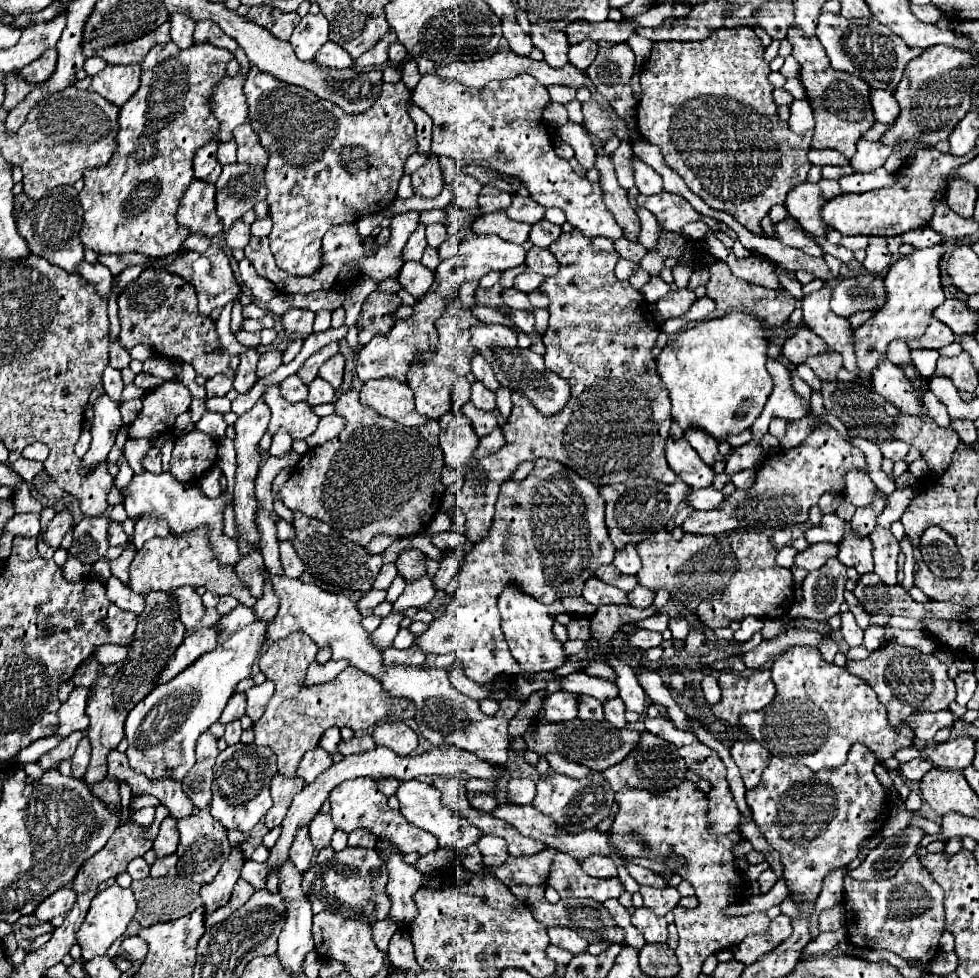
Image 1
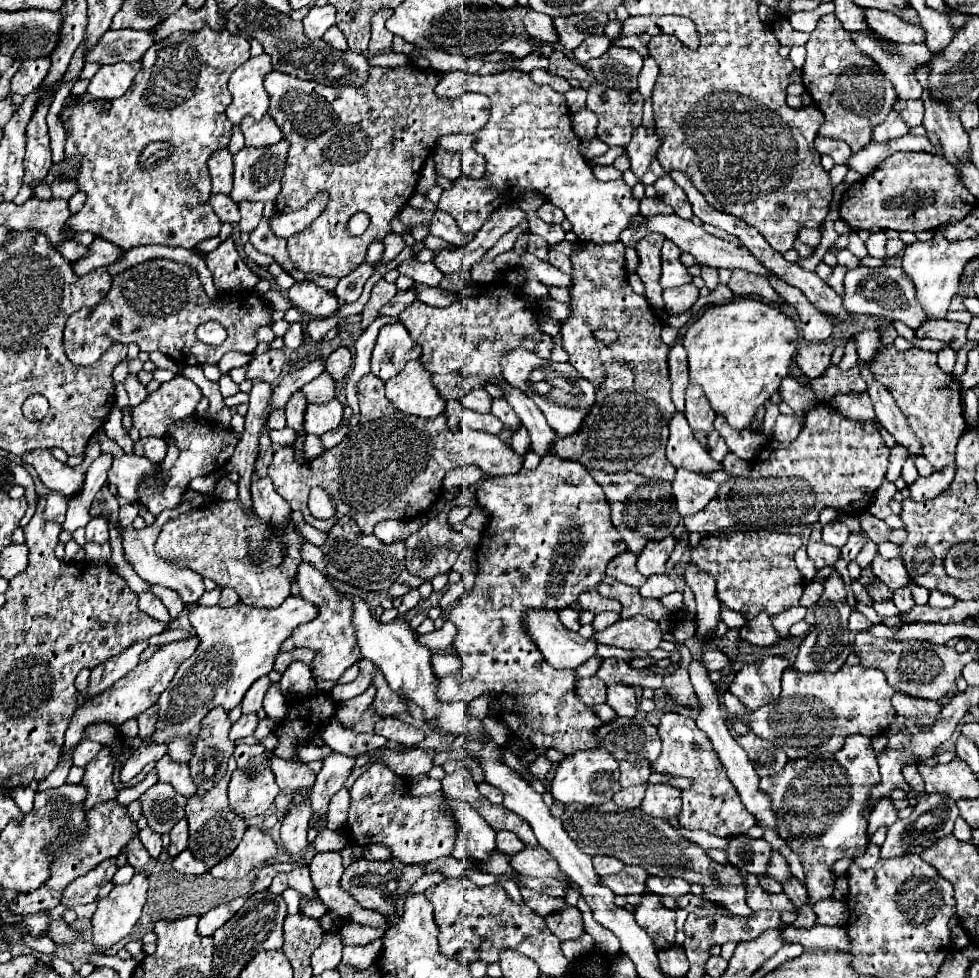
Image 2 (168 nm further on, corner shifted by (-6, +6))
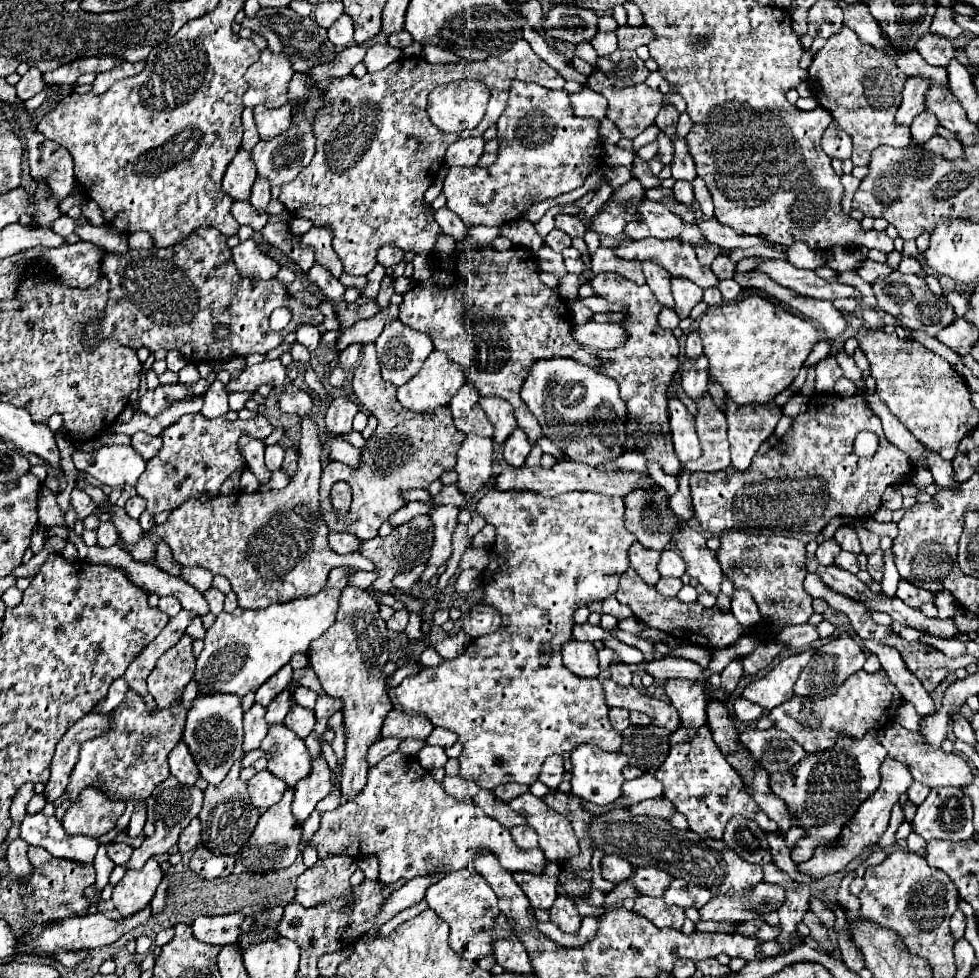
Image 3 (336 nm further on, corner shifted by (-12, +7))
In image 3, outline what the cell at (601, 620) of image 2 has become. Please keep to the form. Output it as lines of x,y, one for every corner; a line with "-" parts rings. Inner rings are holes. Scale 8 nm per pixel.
628,617
628,619
624,619
624,621
618,621
618,629
628,631
628,633
632,633
632,635
636,635
642,625
644,625
644,623
638,621
638,617

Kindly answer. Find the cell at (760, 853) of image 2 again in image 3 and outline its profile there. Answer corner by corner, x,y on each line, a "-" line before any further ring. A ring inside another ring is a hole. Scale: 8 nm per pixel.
740,815
728,821
724,829
724,843
754,865
766,865
772,861
772,851
764,831
754,821

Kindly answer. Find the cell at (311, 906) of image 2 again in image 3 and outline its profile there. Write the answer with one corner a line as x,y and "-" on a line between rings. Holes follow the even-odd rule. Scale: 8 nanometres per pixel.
330,857
318,861
296,879
296,901
304,907
320,905
350,895
350,875
356,871
356,859

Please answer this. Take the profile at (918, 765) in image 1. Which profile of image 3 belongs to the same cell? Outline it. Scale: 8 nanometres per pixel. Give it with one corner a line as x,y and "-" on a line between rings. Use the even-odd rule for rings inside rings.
912,783
910,787
908,787
908,797
910,797
910,801
912,803
916,803
916,805
920,805
926,797
928,797
928,793
930,793
930,787
924,787
922,783

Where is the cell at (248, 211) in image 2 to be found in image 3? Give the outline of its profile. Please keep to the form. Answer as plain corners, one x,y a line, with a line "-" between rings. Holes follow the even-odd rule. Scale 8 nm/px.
258,179
258,181
252,185
252,195
250,195
248,201
250,201
250,205
252,205
254,209
258,209
260,213
266,211
268,203
270,203
270,185
268,185
268,181

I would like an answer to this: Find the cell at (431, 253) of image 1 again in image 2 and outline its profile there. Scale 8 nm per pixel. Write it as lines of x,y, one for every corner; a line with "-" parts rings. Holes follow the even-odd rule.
454,248
454,250
442,250
436,254
434,264
444,272
452,274
462,270
462,258
464,258
464,248

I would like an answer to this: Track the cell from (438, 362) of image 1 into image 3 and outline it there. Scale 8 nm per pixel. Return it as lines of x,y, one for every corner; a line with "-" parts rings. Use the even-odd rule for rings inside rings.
468,237
464,241
458,241
452,259
436,263
432,277
428,281
418,283
408,293
404,293
404,301
400,305
400,319
404,325
420,333
428,333
434,343
434,349
444,351
448,355
448,361
458,363
462,371
466,373
466,379
470,379
476,385
480,395
496,395
508,401
514,401
516,397
514,415
518,419
518,425
526,431
526,435
530,437
530,443
534,445
536,439
542,435
542,429
536,417
528,409
522,407
520,387
528,375
530,365
536,359
568,357
578,349
578,343
570,337
572,323
568,315
568,305
554,293
554,289
546,287
538,279
536,257
530,249
512,247
504,253
492,253
490,243
488,243
488,245
480,245
484,253
478,255
474,253
474,247
476,243
472,243

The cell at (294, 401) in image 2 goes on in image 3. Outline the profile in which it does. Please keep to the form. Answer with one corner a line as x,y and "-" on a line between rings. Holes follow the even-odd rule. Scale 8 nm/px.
310,415
300,417
300,443
298,443
298,471
294,475
294,481
288,483
288,487
280,491
264,491
264,493
242,493
234,491
230,495
218,495
210,499
208,503
200,503
198,499
186,501
180,507
176,507
168,521
162,527
154,527
146,533
138,543
124,545
122,540
118,544
122,549
131,554
135,561
148,564
151,558
151,549
155,549
154,539
164,539
172,555
178,563
184,567
204,567
212,571
214,575
224,575
232,583
232,591
238,595
238,605
242,609
258,609
268,607
272,603
286,603
294,601
298,597
308,597
314,591
318,591
332,567
354,567
354,569
366,569
372,571
374,565
368,559
348,559
348,555
338,555
328,547
328,527
320,517
318,509
318,489
320,489
320,463
322,455
322,443
318,435
318,425

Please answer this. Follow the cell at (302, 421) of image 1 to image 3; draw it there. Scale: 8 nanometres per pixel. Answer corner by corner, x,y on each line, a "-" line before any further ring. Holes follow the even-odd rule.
336,397
324,415
326,431
332,435
342,435
346,431
352,431
352,419
358,413
358,405
354,405
348,397

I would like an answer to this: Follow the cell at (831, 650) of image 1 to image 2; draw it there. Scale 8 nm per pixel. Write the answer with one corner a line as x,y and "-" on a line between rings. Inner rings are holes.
834,574
830,576
830,580
824,584
824,594
818,600
818,604
814,606
814,614
816,614
816,622
814,622
814,630
810,630
804,636
804,642
798,650
798,658
794,662
794,668
800,674
812,674
812,672
838,672
846,658
852,652
850,646
850,630
848,630
848,616
850,616
850,606
846,600
846,586
844,580

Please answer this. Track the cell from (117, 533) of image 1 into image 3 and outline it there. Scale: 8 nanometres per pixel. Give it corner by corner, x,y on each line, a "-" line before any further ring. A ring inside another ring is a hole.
136,495
136,497
128,499
128,503
124,505
124,509
126,509
126,513
128,513
132,519
138,519
138,517
142,515
142,511
146,509
146,501
144,501
140,495

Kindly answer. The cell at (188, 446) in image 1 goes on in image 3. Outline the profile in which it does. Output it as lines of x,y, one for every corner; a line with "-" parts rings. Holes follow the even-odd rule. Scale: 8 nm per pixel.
202,413
180,417
174,425
166,427
162,433
164,445
162,449
148,461
146,471
136,483
136,491
140,497
148,501
146,511
158,515
160,511
172,511
188,499
198,499
202,491
218,493
220,485
240,467
244,467
242,453
238,453
238,441
242,435
254,439
266,439
274,427
268,419
258,413
248,421
226,421
224,417
206,419

